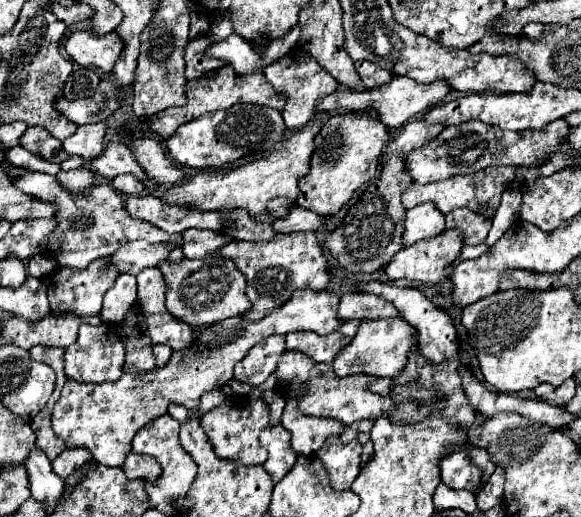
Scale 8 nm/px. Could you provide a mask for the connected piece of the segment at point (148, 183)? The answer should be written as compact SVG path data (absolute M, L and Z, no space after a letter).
M109 143L107 149L101 153L101 157L97 157L93 161L85 161L79 155L69 155L69 159L61 163L63 171L71 171L71 169L79 169L79 167L91 167L95 173L99 173L105 179L113 179L113 177L123 175L123 173L131 173L141 183L145 183L145 187L149 191L159 189L159 183L149 179L145 169L135 161L133 153L123 143Z

